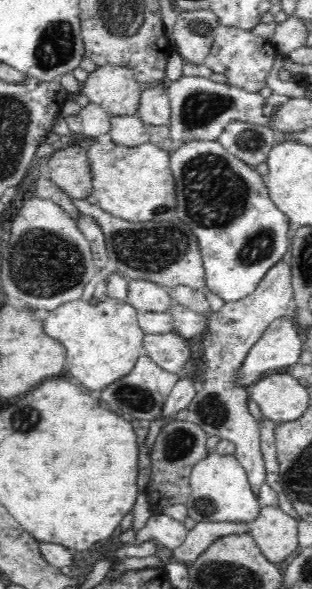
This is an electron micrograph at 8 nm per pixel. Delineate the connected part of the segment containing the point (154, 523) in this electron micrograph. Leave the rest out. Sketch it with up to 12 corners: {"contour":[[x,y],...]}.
{"contour":[[163,512],[150,516],[135,534],[141,544],[158,539],[166,548],[181,545],[187,529]]}

